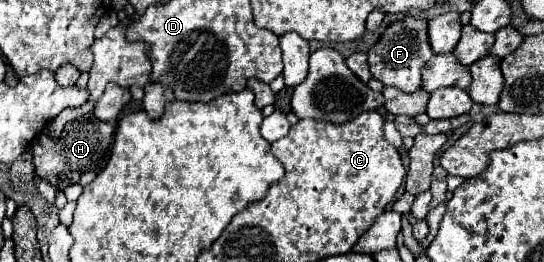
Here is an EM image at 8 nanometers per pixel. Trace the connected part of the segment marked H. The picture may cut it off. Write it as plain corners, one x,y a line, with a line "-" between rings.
83,115
65,125
57,141
51,139
35,139
33,143
33,165
35,175
45,179
57,191
67,189
73,183
79,183
79,177
85,171
101,171
107,163
107,153
113,143
115,127
111,123
93,119
93,115

